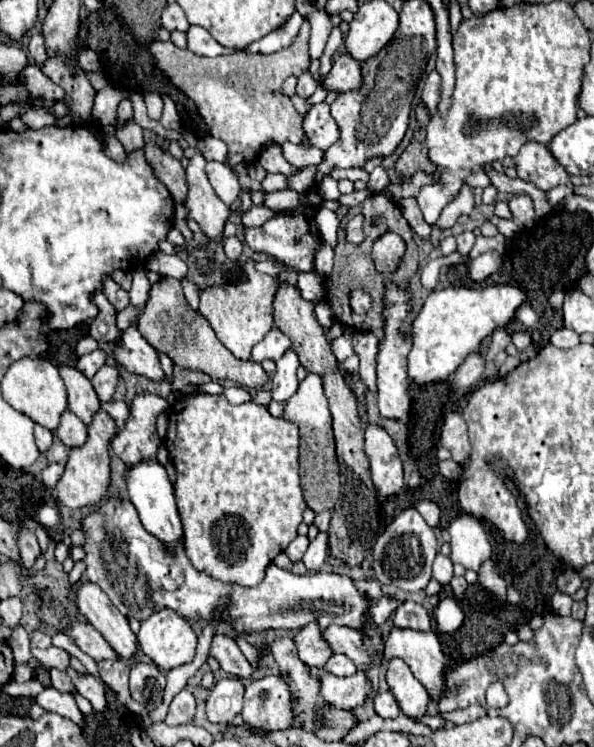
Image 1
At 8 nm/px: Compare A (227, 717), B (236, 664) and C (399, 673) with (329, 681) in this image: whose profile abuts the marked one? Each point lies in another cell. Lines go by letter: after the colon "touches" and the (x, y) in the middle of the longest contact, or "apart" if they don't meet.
A: apart
B: apart
C: apart

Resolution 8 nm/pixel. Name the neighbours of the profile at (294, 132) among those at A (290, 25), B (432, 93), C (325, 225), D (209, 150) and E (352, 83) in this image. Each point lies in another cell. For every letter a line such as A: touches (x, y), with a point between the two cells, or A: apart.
A: touches (279, 49)
B: apart
C: apart
D: touches (222, 141)
E: apart

